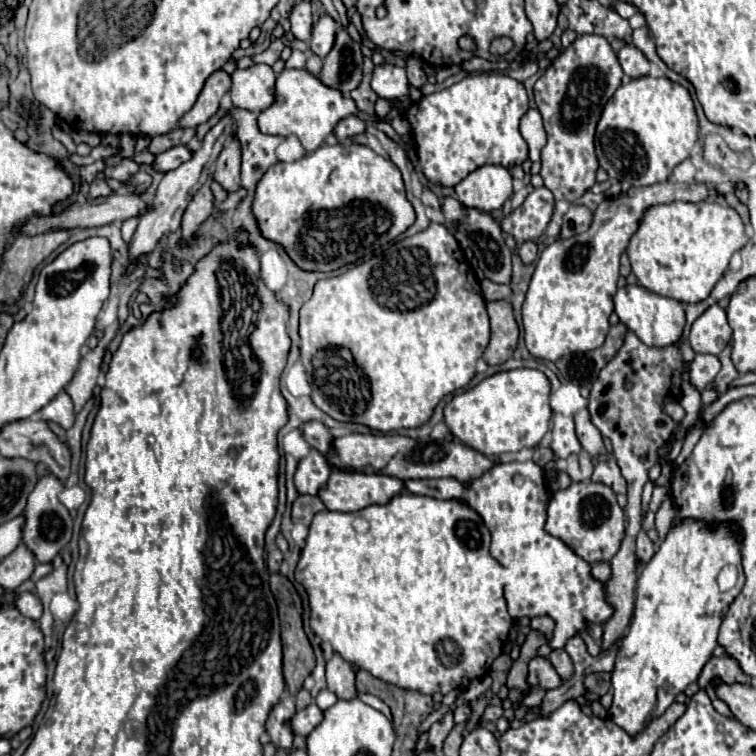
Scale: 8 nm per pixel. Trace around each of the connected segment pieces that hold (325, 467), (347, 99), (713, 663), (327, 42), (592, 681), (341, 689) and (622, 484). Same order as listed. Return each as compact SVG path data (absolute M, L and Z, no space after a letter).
M310 449L310 453L304 459L300 459L296 467L294 483L298 493L318 495L320 487L324 487L324 483L328 481L328 475L330 475L328 459L320 451Z
M284 69L276 79L276 99L272 107L260 113L258 125L262 133L270 135L296 135L302 143L302 147L312 153L320 145L324 145L324 139L334 131L336 123L348 115L356 115L366 123L372 123L374 117L362 113L356 109L356 103L350 95L342 95L342 91L336 91L332 87L326 87L316 75L308 73L306 69Z
M722 655L722 657L710 657L710 661L704 665L700 677L698 677L698 685L706 687L714 677L720 677L726 683L742 683L749 685L750 678L738 665L736 659Z
M322 15L318 23L312 29L312 39L310 39L310 51L316 53L318 57L326 57L334 45L334 35L336 35L336 23L330 15Z
M590 673L584 677L584 687L596 695L606 695L610 689L610 673Z
M338 653L326 661L326 683L332 693L340 699L354 699L356 685L354 685L354 669L348 661L344 661Z
M612 459L600 461L600 463L594 467L592 481L600 481L600 483L612 487L614 493L622 493L622 495L626 493L626 479L622 477L620 467L618 467L616 461L612 461Z

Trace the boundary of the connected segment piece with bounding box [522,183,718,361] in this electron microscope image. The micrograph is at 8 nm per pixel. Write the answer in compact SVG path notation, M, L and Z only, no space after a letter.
M656 183L650 187L632 187L618 197L604 199L598 205L598 211L594 211L594 221L586 233L572 239L558 239L548 245L536 263L522 305L524 341L528 351L534 357L558 361L568 353L584 353L602 347L610 327L608 317L614 311L612 297L620 277L620 255L636 233L644 211L658 203L698 203L710 195L718 195L718 189L704 183Z

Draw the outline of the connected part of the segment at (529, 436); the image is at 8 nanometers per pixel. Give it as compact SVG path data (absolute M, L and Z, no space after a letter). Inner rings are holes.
M512 369L512 371L500 371L486 379L482 379L476 387L458 393L452 397L452 401L444 407L444 423L450 429L450 433L462 441L464 445L484 453L484 455L500 455L506 451L520 451L522 447L536 447L546 431L550 429L550 381L546 375L538 369Z

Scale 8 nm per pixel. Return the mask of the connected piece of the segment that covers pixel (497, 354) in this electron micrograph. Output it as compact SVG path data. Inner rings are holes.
M490 301L488 303L490 315L490 343L484 349L482 359L488 365L500 365L512 357L516 343L518 343L518 325L514 321L510 301Z

